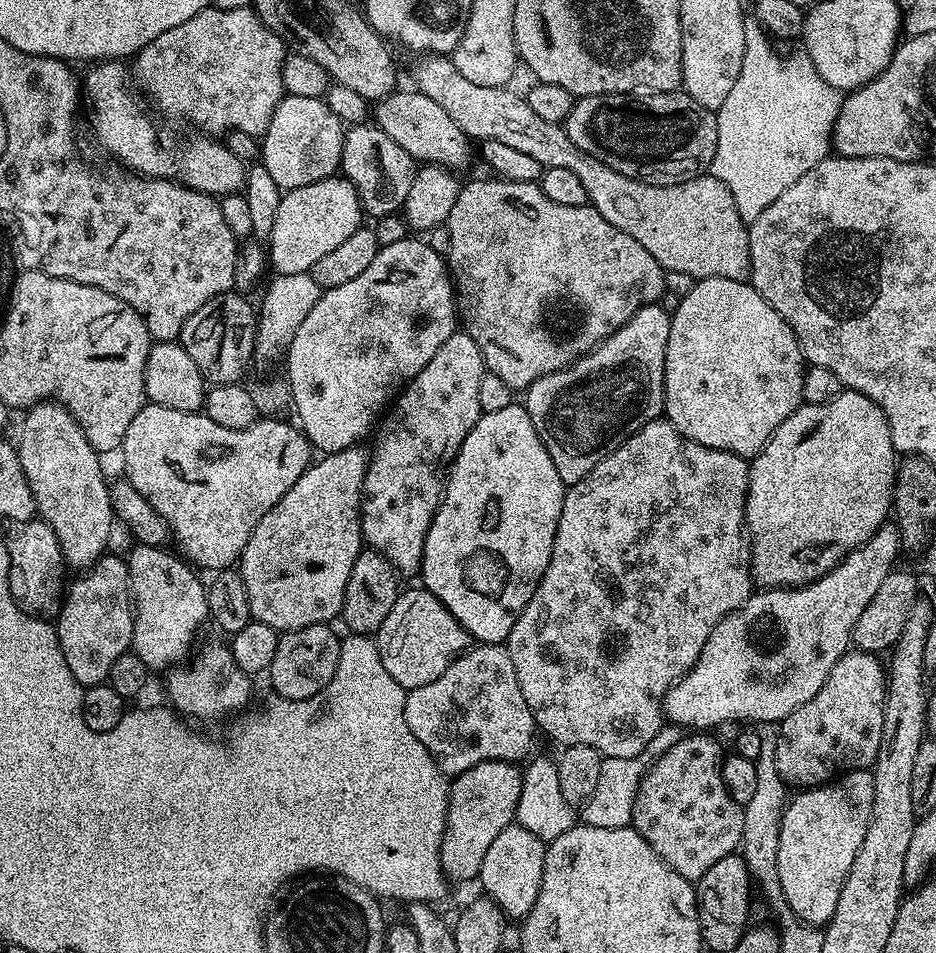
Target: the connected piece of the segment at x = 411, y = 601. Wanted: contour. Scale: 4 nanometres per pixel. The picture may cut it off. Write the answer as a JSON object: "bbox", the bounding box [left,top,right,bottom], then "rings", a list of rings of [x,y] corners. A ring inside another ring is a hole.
{"bbox":[374,586,470,690],"rings":[[[423,586],[405,587],[401,591],[374,639],[380,648],[382,666],[386,666],[390,678],[394,678],[394,682],[401,684],[405,690],[434,682],[434,678],[441,676],[456,657],[467,652],[470,647],[468,631]]]}

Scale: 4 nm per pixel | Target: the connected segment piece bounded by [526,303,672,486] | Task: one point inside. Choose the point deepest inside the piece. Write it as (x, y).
(583, 412)

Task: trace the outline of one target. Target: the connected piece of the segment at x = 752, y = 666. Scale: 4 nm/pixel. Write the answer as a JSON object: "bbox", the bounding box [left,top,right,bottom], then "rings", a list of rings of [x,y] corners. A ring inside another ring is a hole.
{"bbox":[663,522,901,730],"rings":[[[886,522],[865,544],[861,544],[859,548],[851,552],[837,568],[827,572],[812,584],[805,584],[799,588],[770,588],[757,591],[736,612],[731,612],[726,618],[722,618],[722,622],[718,622],[718,626],[714,626],[710,638],[706,640],[706,646],[702,648],[699,662],[665,694],[663,706],[665,721],[672,723],[673,720],[673,725],[684,730],[712,730],[715,724],[728,724],[731,720],[748,720],[744,722],[761,720],[762,723],[768,724],[771,720],[773,722],[784,720],[791,712],[798,710],[798,706],[802,706],[802,702],[810,702],[810,698],[814,698],[814,694],[818,694],[818,690],[822,690],[822,682],[826,682],[830,670],[834,670],[837,662],[844,657],[845,652],[849,651],[852,644],[852,627],[858,622],[858,614],[862,614],[862,610],[866,610],[866,602],[870,602],[870,598],[874,598],[878,586],[882,586],[882,578],[886,578],[889,572],[893,571],[895,564],[892,563],[895,562],[896,555],[901,555],[901,552],[900,530],[895,523]]]}

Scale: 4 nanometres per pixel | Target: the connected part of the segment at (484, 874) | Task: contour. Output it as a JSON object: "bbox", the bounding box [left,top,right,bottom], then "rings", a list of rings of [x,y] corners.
{"bbox":[478,822,545,918],"rings":[[[513,822],[494,838],[490,850],[486,850],[486,858],[482,858],[482,870],[478,884],[484,887],[483,895],[491,900],[505,917],[524,918],[528,915],[538,898],[538,890],[542,886],[542,870],[544,869],[545,841],[540,840],[530,830]]]}

